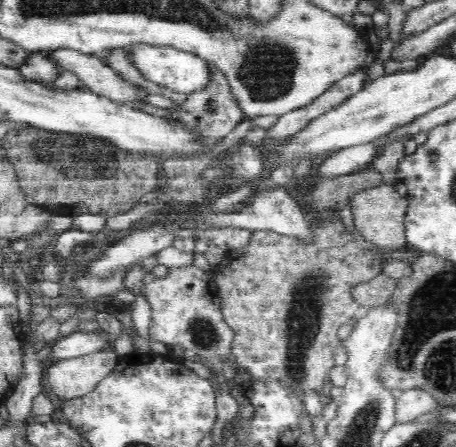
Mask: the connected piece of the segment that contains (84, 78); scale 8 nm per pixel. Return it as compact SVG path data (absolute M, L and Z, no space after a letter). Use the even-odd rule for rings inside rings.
M69 48L50 50L48 54L61 70L75 73L82 87L113 102L133 106L135 101L145 103L144 98L149 96L147 91L136 87L135 83L121 79L116 71L93 54L82 54Z

